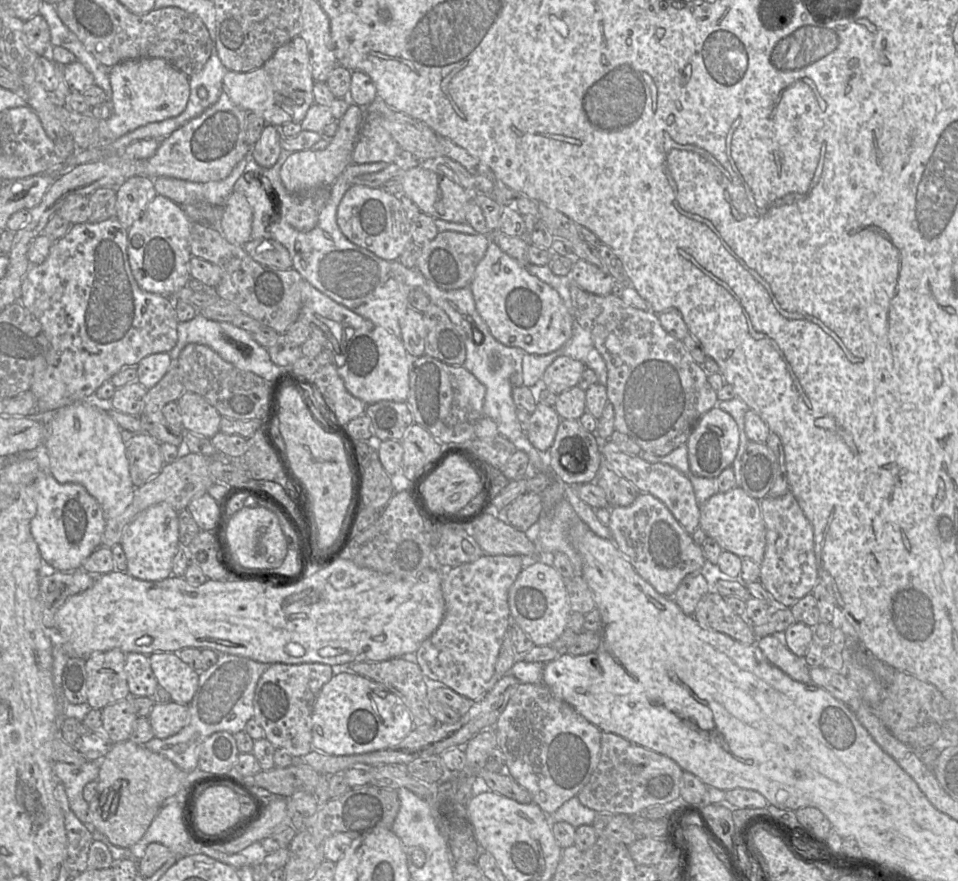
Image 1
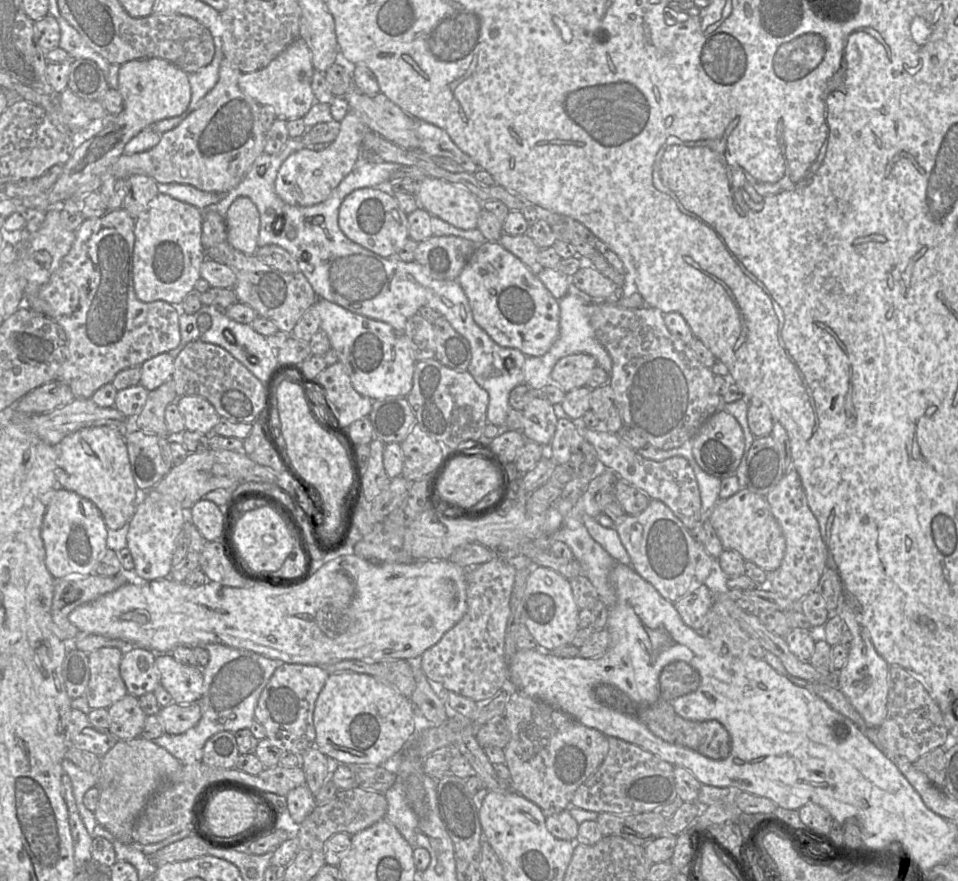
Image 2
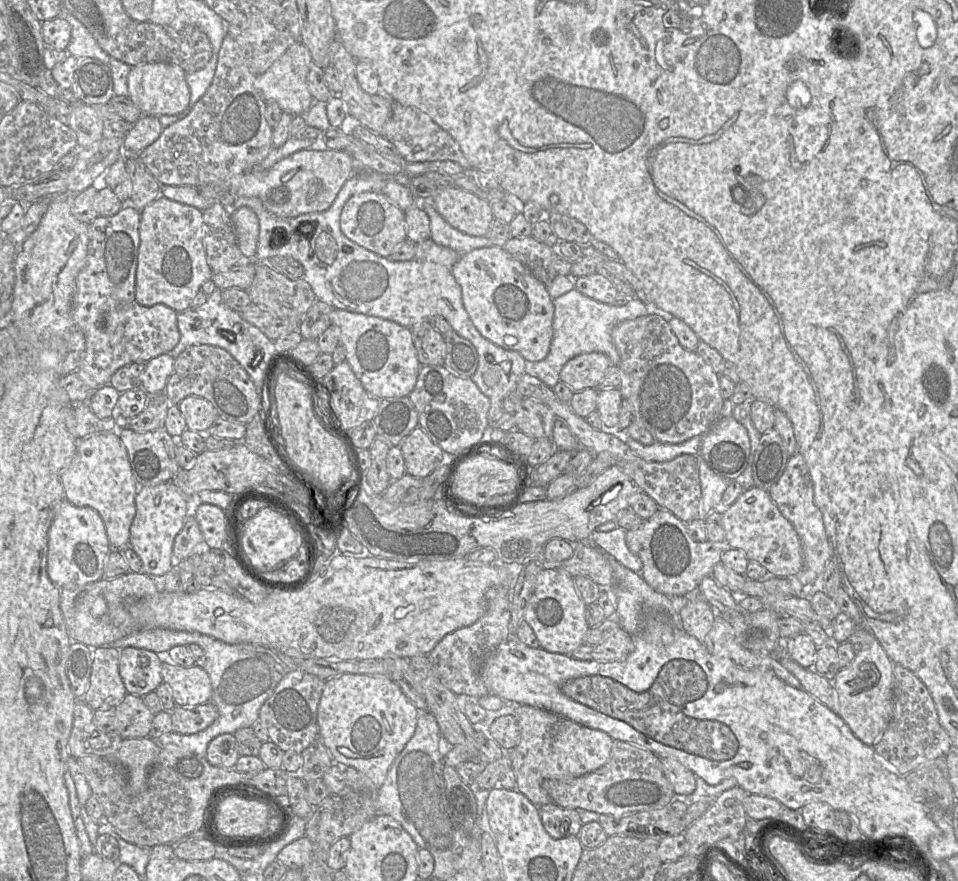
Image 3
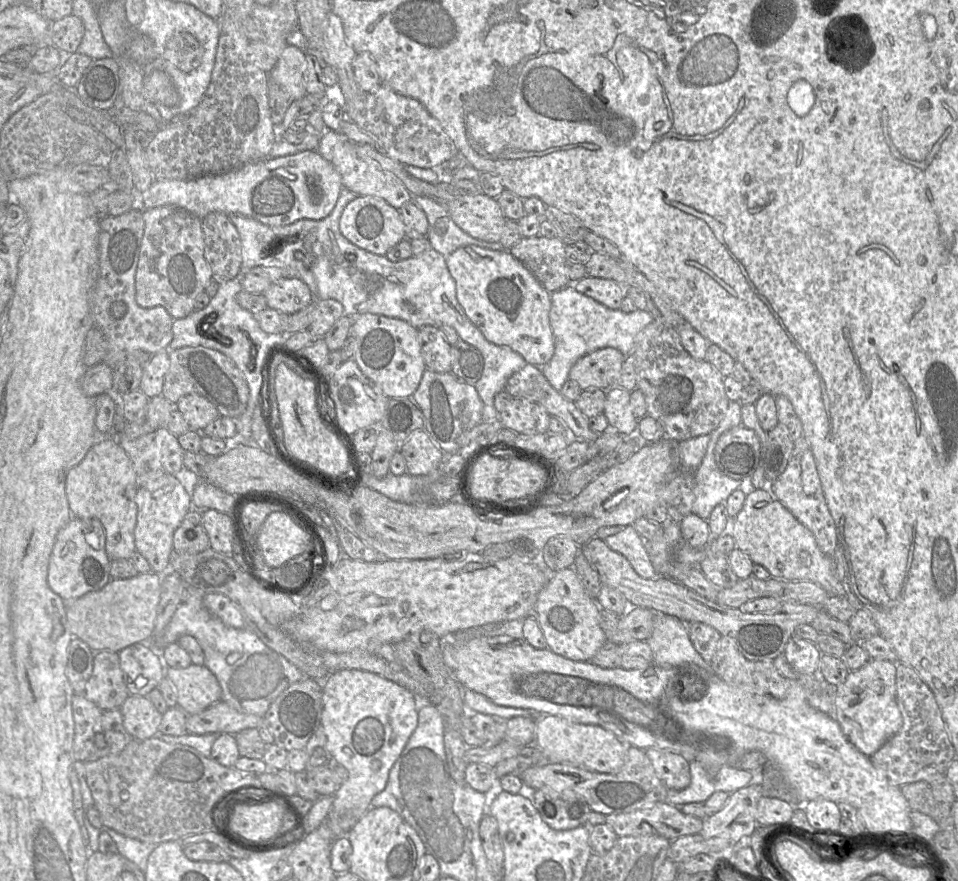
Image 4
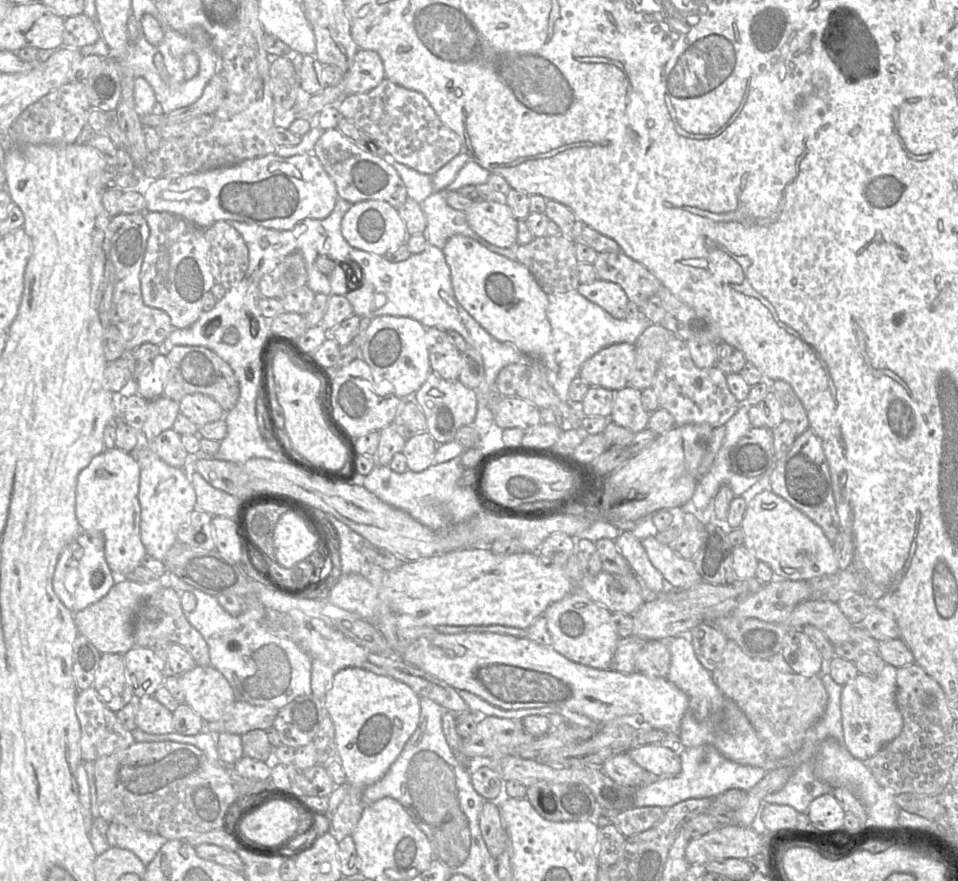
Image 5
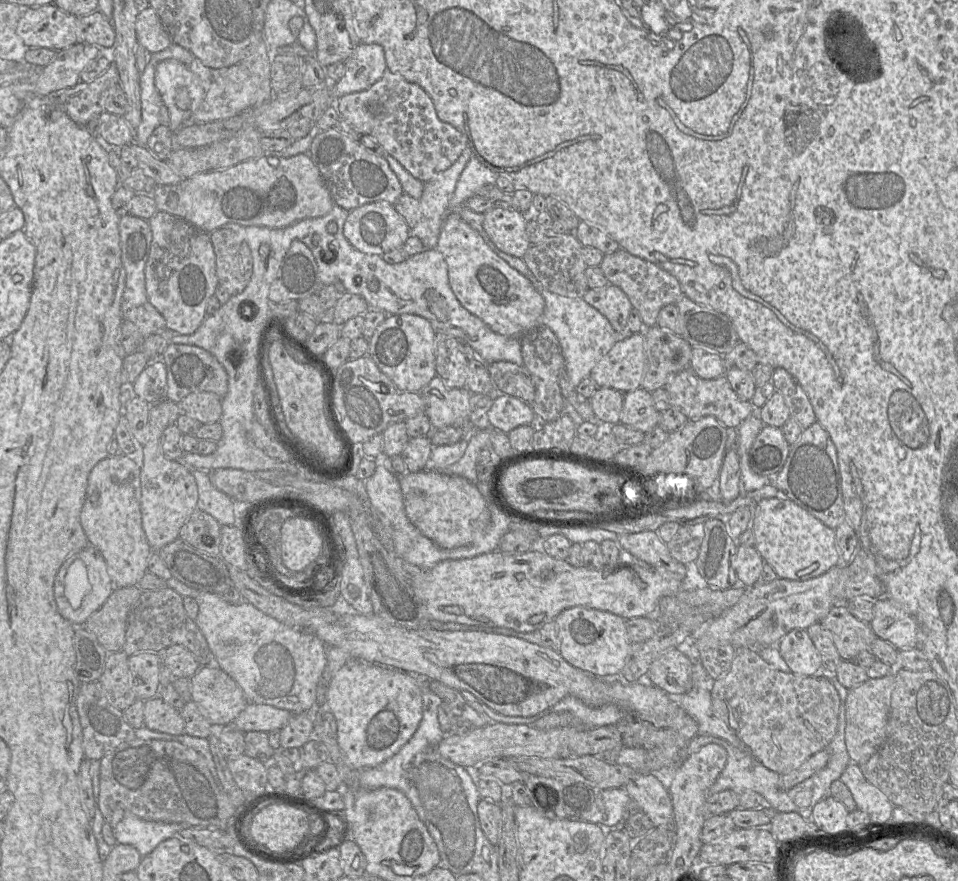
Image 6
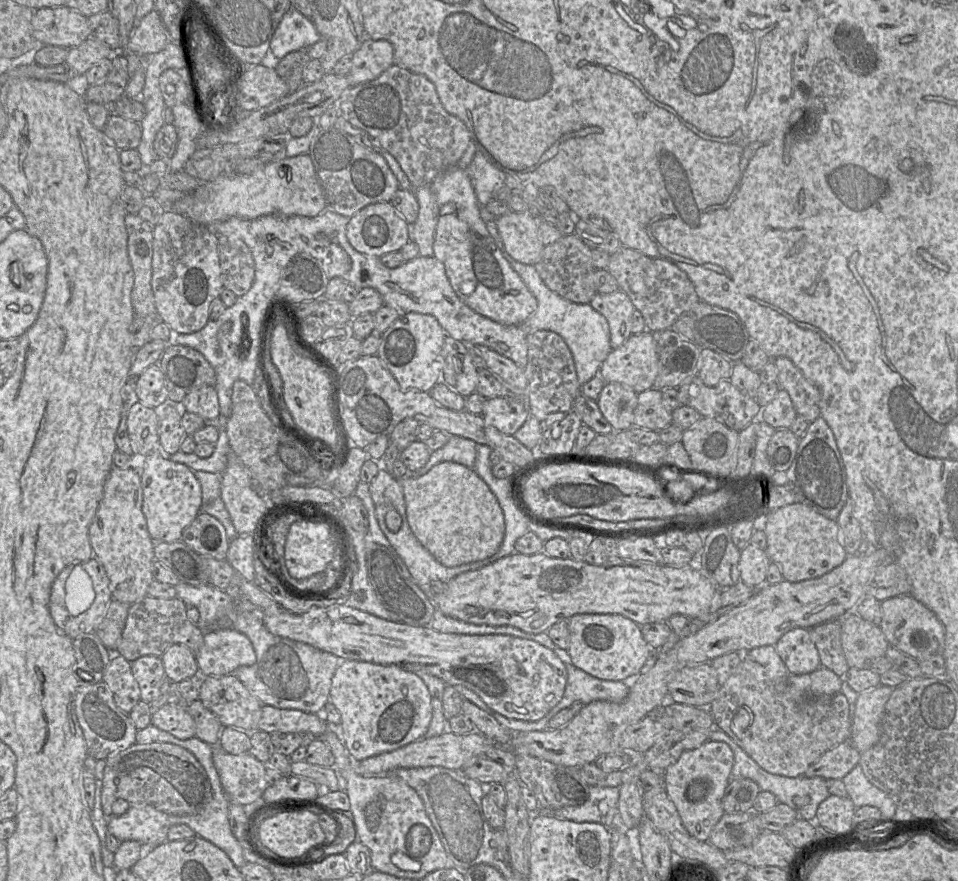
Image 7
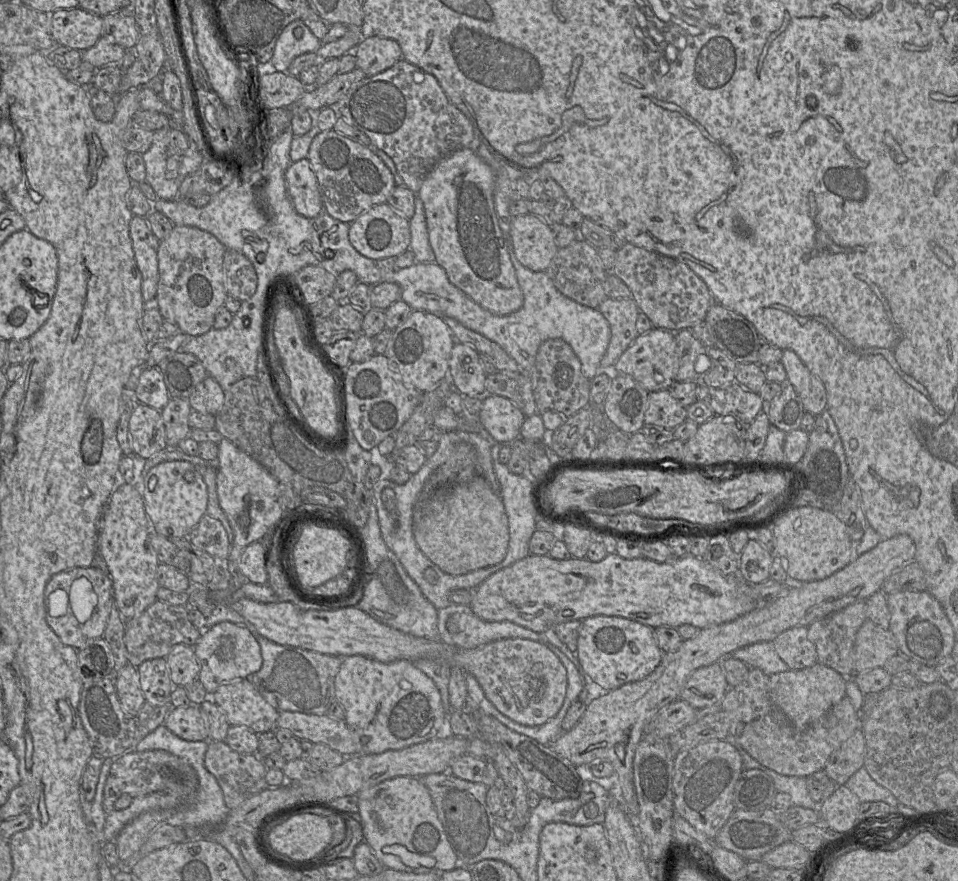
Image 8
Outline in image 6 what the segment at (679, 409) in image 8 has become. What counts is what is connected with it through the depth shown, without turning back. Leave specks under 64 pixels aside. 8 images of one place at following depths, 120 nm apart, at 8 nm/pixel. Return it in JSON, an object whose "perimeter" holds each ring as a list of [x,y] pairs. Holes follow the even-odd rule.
{"perimeter":[[[640,387],[623,394],[620,423],[644,433],[659,425],[661,413],[654,407],[650,392]]]}

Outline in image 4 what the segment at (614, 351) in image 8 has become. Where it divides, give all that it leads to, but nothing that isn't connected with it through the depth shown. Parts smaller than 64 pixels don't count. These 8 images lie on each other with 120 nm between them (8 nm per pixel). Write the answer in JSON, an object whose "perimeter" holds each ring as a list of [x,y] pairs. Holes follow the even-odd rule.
{"perimeter":[[[586,276],[578,282],[570,281],[567,286],[613,310],[620,309],[625,297],[623,285],[611,279]]]}

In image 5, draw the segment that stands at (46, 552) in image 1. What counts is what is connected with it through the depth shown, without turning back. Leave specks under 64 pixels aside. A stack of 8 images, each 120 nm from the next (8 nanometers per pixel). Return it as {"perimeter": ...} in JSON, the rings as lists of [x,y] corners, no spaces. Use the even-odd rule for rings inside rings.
{"perimeter":[[[81,530],[77,537],[60,553],[52,579],[52,587],[60,601],[71,612],[76,613],[102,599],[117,582],[118,578],[107,564],[102,536],[92,536]],[[68,568],[76,568],[79,571],[79,582],[73,593],[68,592],[65,587]]]}

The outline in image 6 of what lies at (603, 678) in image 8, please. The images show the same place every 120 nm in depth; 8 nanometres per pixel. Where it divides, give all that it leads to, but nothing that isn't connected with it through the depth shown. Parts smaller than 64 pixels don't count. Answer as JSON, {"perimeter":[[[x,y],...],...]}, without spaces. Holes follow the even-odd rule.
{"perimeter":[[[575,606],[562,611],[554,621],[558,626],[559,654],[569,664],[596,677],[620,674],[632,644],[625,619],[607,611]]]}

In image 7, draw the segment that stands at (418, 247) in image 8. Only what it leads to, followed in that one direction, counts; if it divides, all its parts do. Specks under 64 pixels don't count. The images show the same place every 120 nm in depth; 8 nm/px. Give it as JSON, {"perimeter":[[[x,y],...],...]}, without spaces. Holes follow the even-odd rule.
{"perimeter":[[[429,185],[414,191],[419,210],[416,221],[410,225],[410,241],[418,245],[420,256],[432,257],[434,256],[433,243],[439,218],[439,206]]]}

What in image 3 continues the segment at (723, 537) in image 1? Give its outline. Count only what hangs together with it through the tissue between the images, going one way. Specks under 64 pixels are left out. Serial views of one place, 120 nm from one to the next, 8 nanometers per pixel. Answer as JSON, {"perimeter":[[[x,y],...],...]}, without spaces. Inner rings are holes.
{"perimeter":[[[755,486],[745,490],[731,506],[722,509],[722,515],[727,545],[742,550],[749,561],[758,562],[780,578],[795,576],[801,570],[803,556],[799,536],[768,491]]]}

